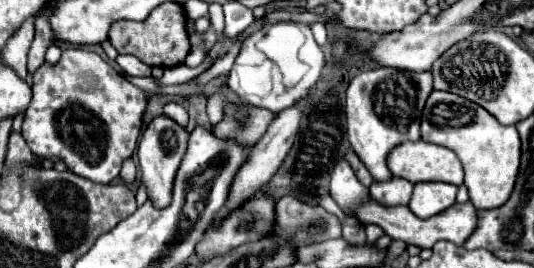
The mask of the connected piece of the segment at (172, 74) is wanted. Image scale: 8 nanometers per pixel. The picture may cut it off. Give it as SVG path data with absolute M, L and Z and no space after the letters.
M205 59L196 68L189 68L185 64L180 64L166 68L164 75L156 80L161 86L185 83L202 74L202 72L207 71L212 64L213 63L208 59Z

